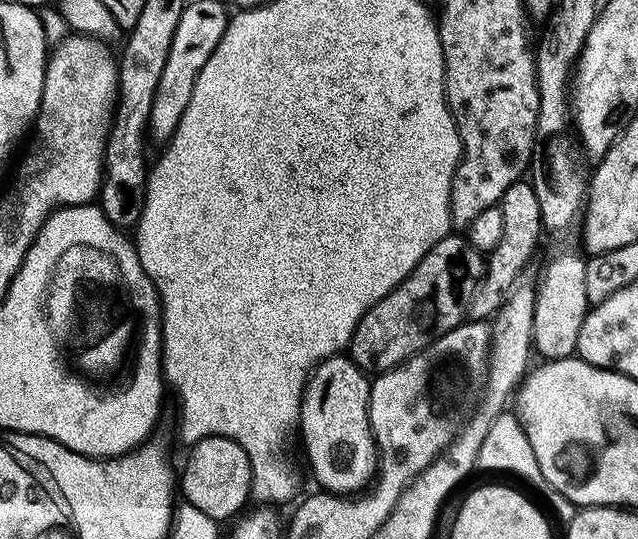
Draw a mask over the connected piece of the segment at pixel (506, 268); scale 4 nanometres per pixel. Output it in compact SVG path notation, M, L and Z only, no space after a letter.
M519 180L504 192L500 203L502 210L502 235L494 250L494 267L485 271L478 293L473 294L468 303L468 314L474 320L490 320L501 309L503 302L515 289L514 277L526 266L530 253L538 246L538 236L544 227L540 216L540 202L536 200L533 181Z

